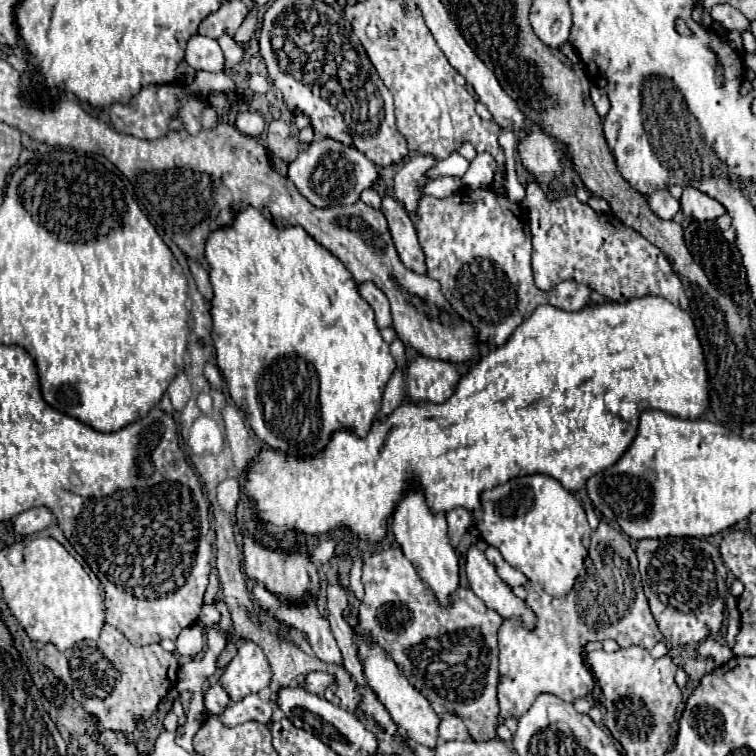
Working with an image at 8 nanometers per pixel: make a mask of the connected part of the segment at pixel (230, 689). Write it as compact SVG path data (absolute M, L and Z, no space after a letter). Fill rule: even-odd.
M243 642L217 682L233 702L239 702L247 694L261 692L269 686L271 666L255 642Z

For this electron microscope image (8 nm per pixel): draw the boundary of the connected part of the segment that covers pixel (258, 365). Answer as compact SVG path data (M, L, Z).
M247 206L237 212L231 224L213 230L205 240L205 260L209 264L209 280L213 288L213 298L209 302L209 312L213 320L213 344L217 344L217 366L223 372L223 378L227 382L229 394L239 410L245 412L249 426L253 432L271 448L281 448L283 452L297 454L297 456L311 456L313 452L319 452L329 442L329 436L337 428L349 428L355 436L367 436L373 420L377 418L377 412L381 408L381 398L385 384L389 382L395 360L389 354L389 344L381 338L379 328L375 326L375 316L371 306L361 298L359 284L353 280L351 272L341 264L339 258L335 258L327 248L323 248L319 242L315 242L301 226L275 226L269 222L257 208Z

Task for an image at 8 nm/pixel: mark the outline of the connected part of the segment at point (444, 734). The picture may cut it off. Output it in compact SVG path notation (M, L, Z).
M453 714L453 716L441 720L439 738L441 740L471 740L471 734L469 734L465 722Z

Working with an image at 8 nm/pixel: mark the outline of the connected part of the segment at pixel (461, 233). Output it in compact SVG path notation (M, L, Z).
M463 188L461 192L455 192L443 200L433 196L421 196L413 222L417 226L419 242L425 250L427 276L435 278L441 284L449 304L463 320L471 322L477 328L477 340L483 344L485 342L495 342L497 346L505 344L509 336L515 332L515 328L525 320L525 308L527 316L531 316L539 304L553 304L557 308L565 308L567 312L575 312L585 308L591 300L593 290L575 280L559 282L551 290L539 290L535 286L531 272L531 234L525 234L519 206L511 202L507 196L495 194L489 188L479 190Z

